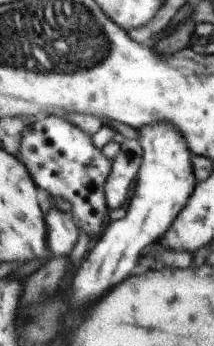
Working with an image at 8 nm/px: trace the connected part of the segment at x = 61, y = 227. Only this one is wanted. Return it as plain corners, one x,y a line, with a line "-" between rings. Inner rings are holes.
51,204
50,210
46,213
46,224
47,241
51,253
57,257
71,255
81,234
72,210
60,211

